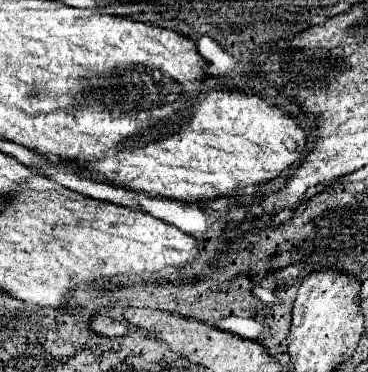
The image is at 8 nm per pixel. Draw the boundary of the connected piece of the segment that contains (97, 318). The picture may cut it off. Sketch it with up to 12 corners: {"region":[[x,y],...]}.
{"region":[[93,315],[89,325],[105,337],[123,337],[127,327],[109,317]]}

